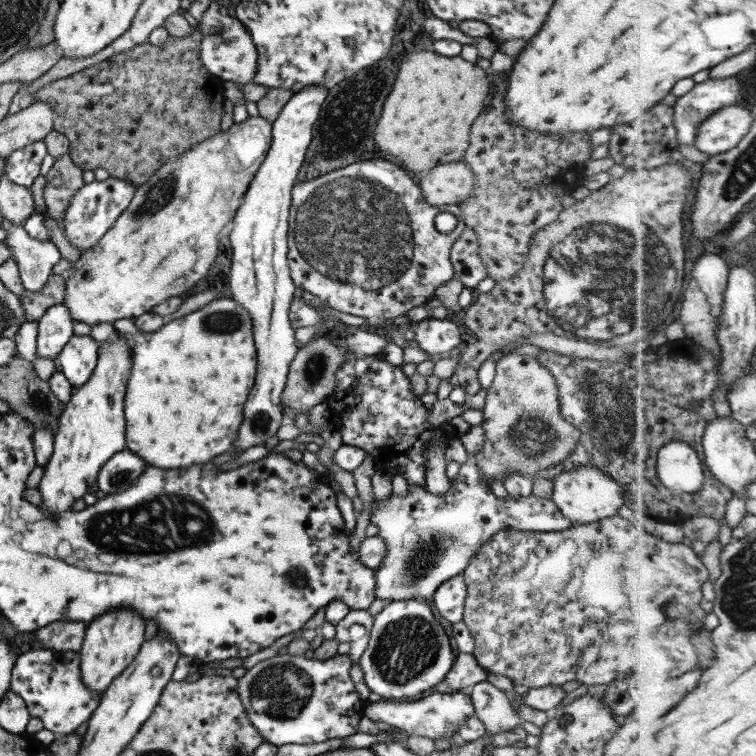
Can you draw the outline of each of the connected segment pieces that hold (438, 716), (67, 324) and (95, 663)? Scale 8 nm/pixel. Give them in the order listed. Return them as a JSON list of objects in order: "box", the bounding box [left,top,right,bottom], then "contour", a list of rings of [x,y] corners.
[{"box":[364,691,474,738],"contour":[[[435,691],[413,702],[406,700],[375,699],[365,703],[364,715],[372,721],[385,722],[398,730],[406,732],[408,736],[422,736],[423,738],[445,738],[456,735],[456,730],[462,720],[474,714],[470,697],[463,691],[441,693]]]},{"box":[35,303,74,360],"contour":[[[63,303],[55,304],[45,310],[37,321],[35,354],[55,360],[63,346],[69,342],[74,322],[69,318],[69,310]]]},{"box":[78,610,145,694],"contour":[[[109,610],[88,623],[78,650],[80,677],[86,687],[101,694],[138,653],[145,634],[144,618],[131,610]]]}]

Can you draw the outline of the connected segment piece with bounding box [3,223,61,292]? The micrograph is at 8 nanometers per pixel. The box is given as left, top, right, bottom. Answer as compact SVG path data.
M22 224L10 225L3 242L11 251L24 290L37 292L49 278L51 267L59 262L59 250L48 240L39 241L25 233Z

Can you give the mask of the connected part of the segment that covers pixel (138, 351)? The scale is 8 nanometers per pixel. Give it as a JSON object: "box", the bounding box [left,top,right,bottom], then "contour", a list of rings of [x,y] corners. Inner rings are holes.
{"box":[113,297,257,469],"contour":[[[221,297],[213,299],[200,310],[185,314],[181,318],[175,318],[175,320],[161,326],[155,332],[139,332],[137,328],[134,328],[133,320],[131,319],[117,320],[113,325],[115,331],[127,335],[133,342],[133,358],[123,401],[124,440],[127,450],[135,454],[137,458],[143,459],[149,466],[155,466],[155,468],[160,469],[182,469],[191,466],[191,464],[203,464],[207,460],[211,461],[213,456],[218,456],[229,450],[231,444],[237,440],[235,432],[237,432],[239,420],[241,420],[241,410],[243,410],[241,404],[245,402],[245,398],[249,394],[249,388],[253,387],[253,376],[257,372],[257,368],[255,368],[256,350],[251,334],[251,318],[247,310],[244,310],[235,300]],[[213,346],[217,346],[217,354],[205,354],[205,352],[213,350]]]}

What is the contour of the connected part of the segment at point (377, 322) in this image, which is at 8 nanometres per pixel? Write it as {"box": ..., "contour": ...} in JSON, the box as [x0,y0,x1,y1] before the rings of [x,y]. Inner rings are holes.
{"box":[286,160,465,334],"contour":[[[363,160],[363,162],[355,162],[355,164],[332,170],[317,178],[297,183],[291,189],[291,202],[287,219],[286,257],[290,279],[294,284],[294,288],[302,288],[310,292],[315,298],[318,298],[321,305],[332,307],[337,312],[344,312],[345,314],[363,318],[368,324],[367,329],[371,332],[385,334],[387,329],[391,328],[387,326],[389,320],[406,316],[406,312],[413,307],[424,306],[433,296],[434,290],[440,284],[447,282],[454,276],[453,265],[451,264],[449,255],[451,245],[465,227],[462,218],[459,218],[460,212],[461,206],[459,205],[431,206],[427,204],[417,182],[415,182],[415,176],[405,172],[400,166],[391,164],[391,162],[385,162],[385,160]],[[439,212],[451,212],[453,216],[457,216],[457,226],[447,234],[441,234],[435,228],[434,218]]]}

